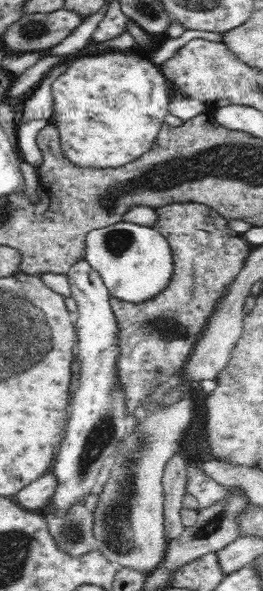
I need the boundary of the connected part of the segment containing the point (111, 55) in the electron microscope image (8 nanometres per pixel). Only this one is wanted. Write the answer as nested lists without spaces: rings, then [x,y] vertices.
[[[109,50],[109,52],[95,52],[87,54],[78,54],[72,57],[68,62],[67,72],[61,74],[59,78],[52,83],[51,95],[53,95],[53,123],[59,127],[59,138],[61,138],[61,149],[65,153],[65,157],[73,163],[77,163],[82,168],[119,168],[125,166],[128,162],[136,159],[145,151],[152,147],[152,142],[156,139],[162,124],[165,123],[165,116],[169,112],[169,99],[171,88],[167,86],[167,80],[164,74],[160,72],[160,67],[153,63],[150,59],[139,58],[135,54],[125,54],[123,51]]]

